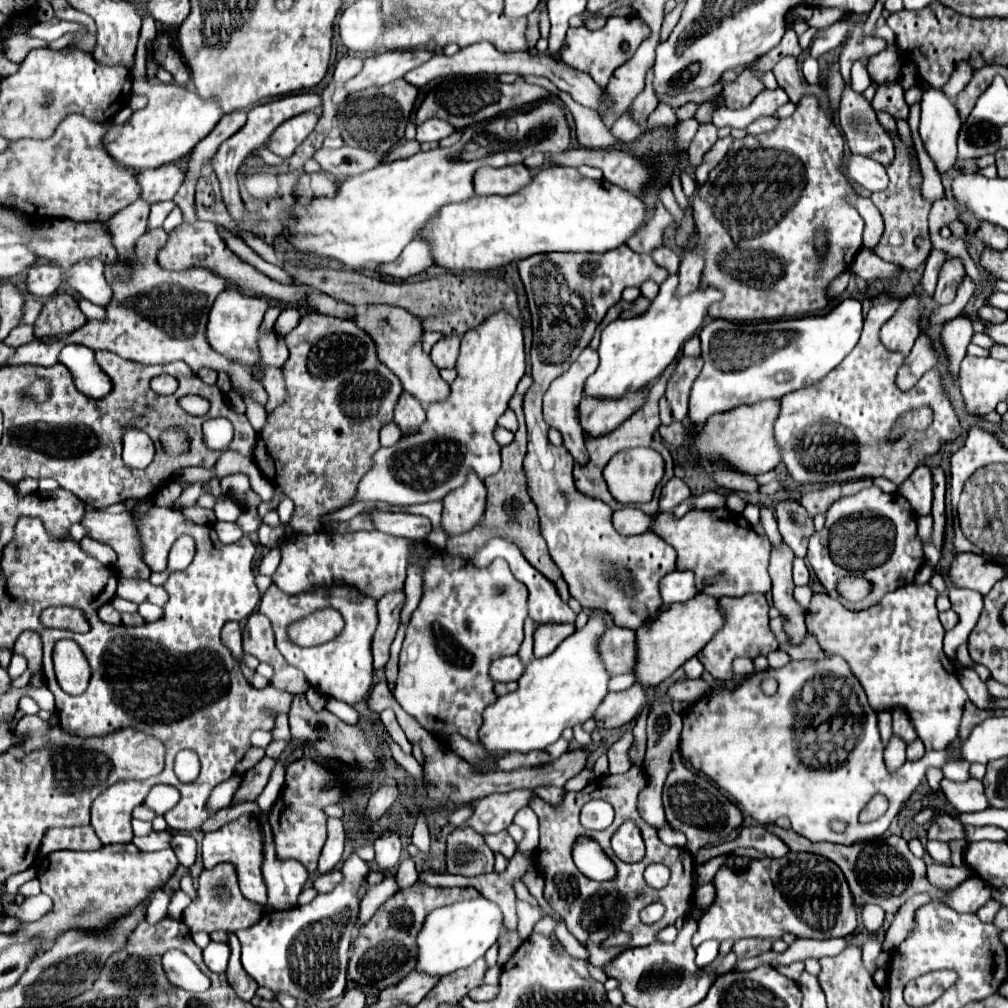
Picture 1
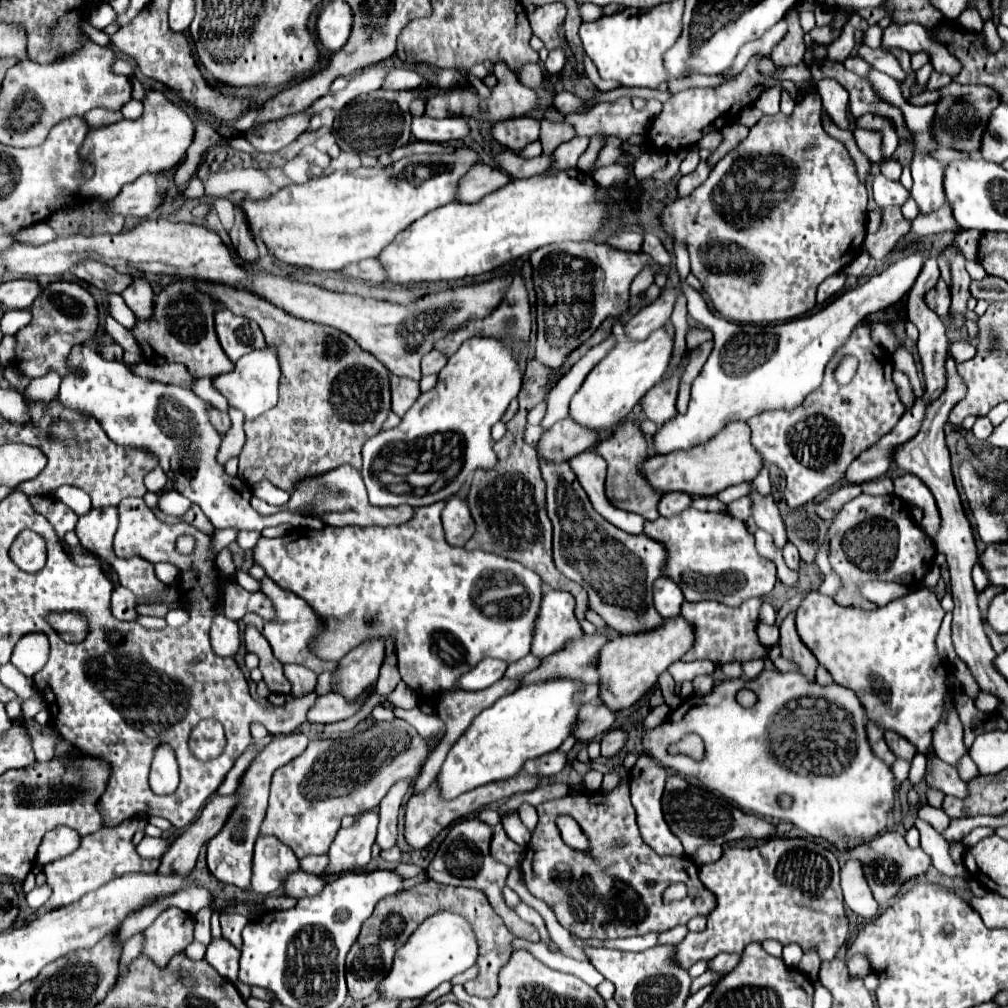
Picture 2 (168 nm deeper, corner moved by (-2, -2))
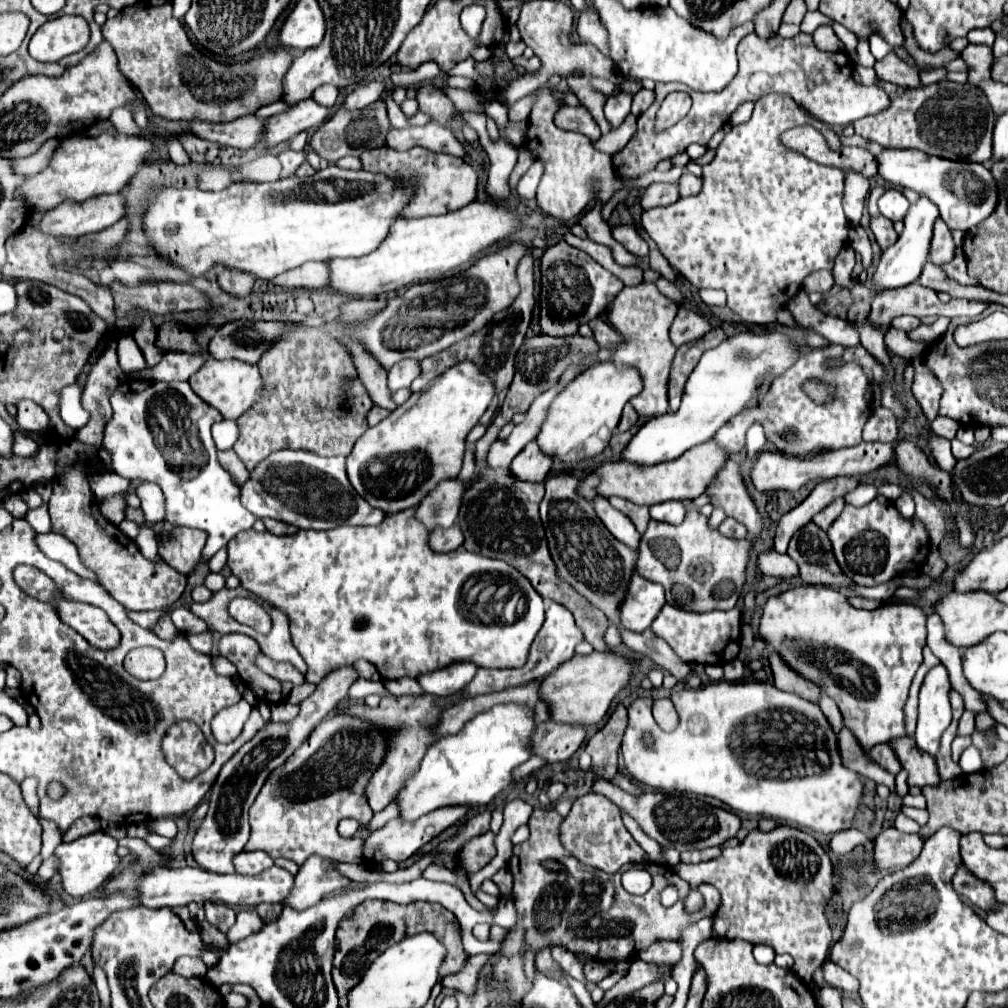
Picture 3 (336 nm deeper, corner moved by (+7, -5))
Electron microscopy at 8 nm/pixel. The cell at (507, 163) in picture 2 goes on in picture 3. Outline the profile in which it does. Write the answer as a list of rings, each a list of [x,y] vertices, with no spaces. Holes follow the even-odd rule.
[[[438,122],[426,124],[422,128],[410,126],[406,130],[390,130],[386,146],[396,150],[408,150],[414,146],[422,146],[432,152],[444,152],[458,158],[466,156],[466,146],[456,140],[452,130],[448,126],[442,126]]]

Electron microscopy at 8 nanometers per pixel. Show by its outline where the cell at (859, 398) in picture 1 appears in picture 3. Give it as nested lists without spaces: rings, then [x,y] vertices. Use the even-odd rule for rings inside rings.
[[[828,344],[824,348],[812,348],[796,368],[780,376],[780,380],[774,380],[770,390],[758,400],[754,408],[744,410],[740,416],[734,416],[720,432],[716,432],[716,440],[722,448],[728,448],[732,454],[738,454],[746,448],[746,432],[754,422],[760,422],[766,440],[774,446],[776,452],[792,458],[808,458],[820,452],[836,450],[842,446],[856,446],[862,442],[862,428],[868,422],[872,408],[866,400],[866,392],[870,388],[870,378],[866,376],[864,368],[852,360],[842,366],[840,372],[828,372],[824,368],[824,360],[828,356],[842,356],[844,354],[842,344]],[[816,380],[822,384],[832,384],[836,390],[832,394],[830,402],[816,404],[804,390],[804,382]]]

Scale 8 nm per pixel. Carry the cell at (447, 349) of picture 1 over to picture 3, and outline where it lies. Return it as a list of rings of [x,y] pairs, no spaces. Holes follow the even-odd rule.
[[[402,360],[400,364],[394,364],[388,370],[388,386],[392,388],[392,392],[396,392],[398,388],[410,386],[414,378],[420,376],[420,362],[418,360]]]

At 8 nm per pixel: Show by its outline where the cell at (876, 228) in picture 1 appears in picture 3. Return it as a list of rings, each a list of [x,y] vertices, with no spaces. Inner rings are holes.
[[[818,270],[818,272],[812,272],[806,280],[804,280],[804,290],[806,292],[828,292],[830,288],[834,286],[834,276],[830,270]]]

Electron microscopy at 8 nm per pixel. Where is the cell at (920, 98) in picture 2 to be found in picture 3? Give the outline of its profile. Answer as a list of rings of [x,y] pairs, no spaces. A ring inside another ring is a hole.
[[[756,34],[744,38],[738,44],[738,60],[740,68],[734,80],[722,92],[694,92],[684,84],[656,84],[656,100],[654,104],[638,116],[638,132],[626,144],[624,150],[612,156],[614,172],[622,178],[634,178],[654,170],[654,166],[664,160],[672,158],[678,152],[684,152],[692,142],[702,146],[730,120],[732,112],[744,102],[756,102],[760,96],[778,92],[788,94],[792,100],[802,104],[812,116],[824,120],[830,126],[848,126],[858,118],[878,114],[890,106],[890,98],[880,88],[866,88],[852,80],[852,60],[846,52],[820,52],[812,36],[798,34],[794,38],[778,38],[776,40],[760,40]],[[684,90],[692,96],[692,108],[688,116],[684,116],[678,124],[666,130],[656,130],[656,112],[668,92]]]

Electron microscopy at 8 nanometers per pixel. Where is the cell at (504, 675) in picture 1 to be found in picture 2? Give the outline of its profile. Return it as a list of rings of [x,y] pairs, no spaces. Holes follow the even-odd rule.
[[[483,659],[469,673],[461,675],[461,681],[457,681],[455,687],[463,691],[479,691],[479,689],[491,687],[503,677],[505,669],[507,669],[507,663],[499,659]]]

